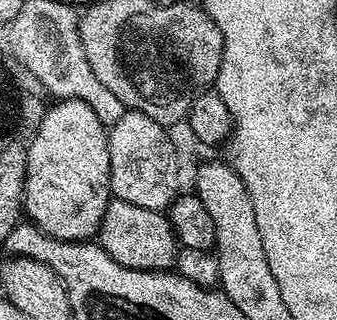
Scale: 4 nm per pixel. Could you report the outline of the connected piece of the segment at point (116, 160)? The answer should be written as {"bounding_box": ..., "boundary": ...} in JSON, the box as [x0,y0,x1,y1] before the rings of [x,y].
{"bounding_box":[109,109,179,211],"boundary":[[[127,109],[119,121],[109,127],[109,165],[111,166],[111,194],[129,205],[141,205],[141,209],[163,211],[174,201],[179,187],[179,155],[170,139],[168,128],[162,127],[153,117],[140,111]]]}

